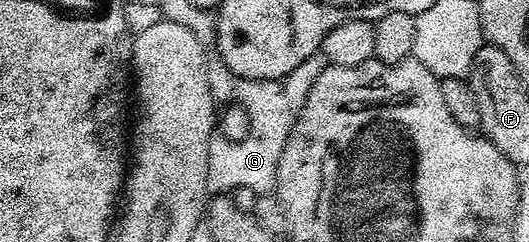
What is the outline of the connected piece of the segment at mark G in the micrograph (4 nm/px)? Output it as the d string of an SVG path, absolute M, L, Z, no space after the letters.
M217 55L208 58L207 70L210 91L216 102L232 103L245 109L248 121L247 133L239 141L230 140L222 133L212 134L206 160L208 196L222 196L241 187L247 187L259 196L272 194L276 187L277 163L297 116L286 98L282 82L239 77L229 71L228 65Z

